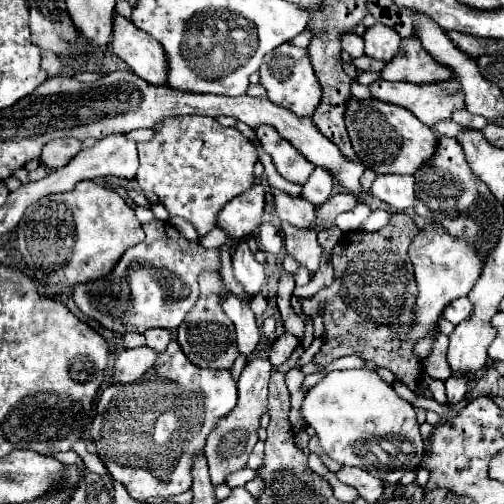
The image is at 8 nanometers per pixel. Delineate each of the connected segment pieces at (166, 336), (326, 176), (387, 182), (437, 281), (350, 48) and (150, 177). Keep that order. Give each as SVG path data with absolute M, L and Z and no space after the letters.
M150 328L150 332L144 332L146 336L146 346L150 346L156 352L164 352L168 342L174 338L172 330L164 330L164 328Z
M316 168L314 174L310 176L310 180L302 186L300 198L312 202L314 206L320 206L330 198L332 186L334 186L334 180L332 180L330 172L324 168Z
M384 174L377 175L370 192L392 206L398 212L404 212L414 206L414 176Z
M428 224L420 228L418 236L412 240L408 248L408 258L414 266L414 276L418 284L418 300L416 300L416 324L410 328L410 332L400 334L402 338L420 340L428 332L436 328L436 322L442 318L442 310L460 296L468 296L470 288L476 284L484 258L476 254L476 250L466 244L462 238L452 238L440 224Z
M346 32L342 34L342 50L346 50L350 56L358 58L364 54L364 40L360 36L356 36L354 32Z
M172 116L162 120L162 124L152 130L154 138L138 144L140 168L136 180L140 188L144 192L154 192L170 216L182 216L190 220L198 236L206 236L210 230L216 228L216 218L222 206L254 184L254 164L258 162L256 148L246 140L242 132L238 132L236 128L226 128L210 116Z

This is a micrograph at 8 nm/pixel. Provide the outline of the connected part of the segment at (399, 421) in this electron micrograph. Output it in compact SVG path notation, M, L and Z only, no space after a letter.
M374 370L328 372L306 392L300 414L316 430L322 450L332 460L362 468L388 484L396 484L406 470L414 470L422 460L424 444L414 406L402 400Z

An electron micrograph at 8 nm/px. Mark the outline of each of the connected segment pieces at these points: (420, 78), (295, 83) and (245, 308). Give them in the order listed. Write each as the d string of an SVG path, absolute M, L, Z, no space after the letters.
M418 36L402 38L400 52L388 62L382 70L382 78L390 82L436 82L452 78L452 68L438 64L432 56L422 48Z
M288 42L280 44L278 48L274 48L274 52L268 52L264 56L258 74L260 74L260 84L266 88L268 98L278 106L292 110L296 116L310 116L314 108L320 104L322 92L314 76L306 48L298 48Z
M224 288L222 290L222 310L234 322L236 338L238 338L238 352L244 356L250 356L260 342L260 330L256 326L256 318L250 306L246 304L246 300L234 296L232 292L226 292Z

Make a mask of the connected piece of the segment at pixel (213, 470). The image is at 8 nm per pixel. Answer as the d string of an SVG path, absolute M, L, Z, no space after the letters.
M256 356L254 360L250 360L246 364L246 368L242 370L242 374L238 378L238 404L236 404L234 412L230 412L230 416L224 416L222 420L218 420L216 428L206 438L204 456L208 458L210 478L212 478L214 486L224 484L224 476L244 468L254 444L258 442L258 434L256 432L260 428L260 416L268 410L270 370L272 370L272 364L270 364L268 358Z

